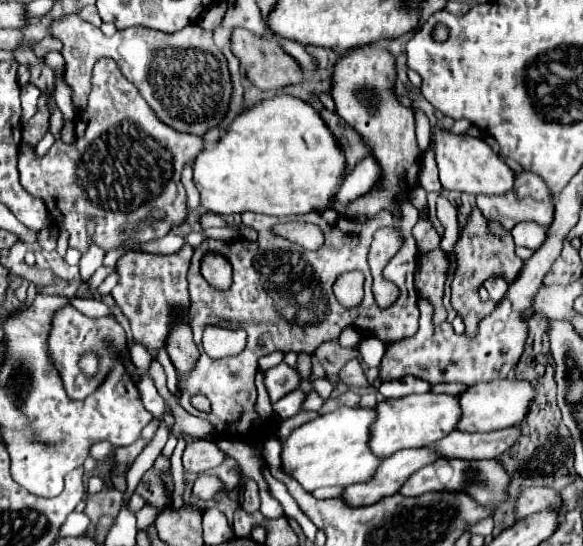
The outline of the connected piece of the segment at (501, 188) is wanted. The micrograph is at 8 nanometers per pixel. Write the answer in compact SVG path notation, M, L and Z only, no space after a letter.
M433 130L431 140L435 142L435 160L445 190L467 192L473 196L501 196L513 190L515 172L483 140L475 140L465 134L451 134L447 130Z

